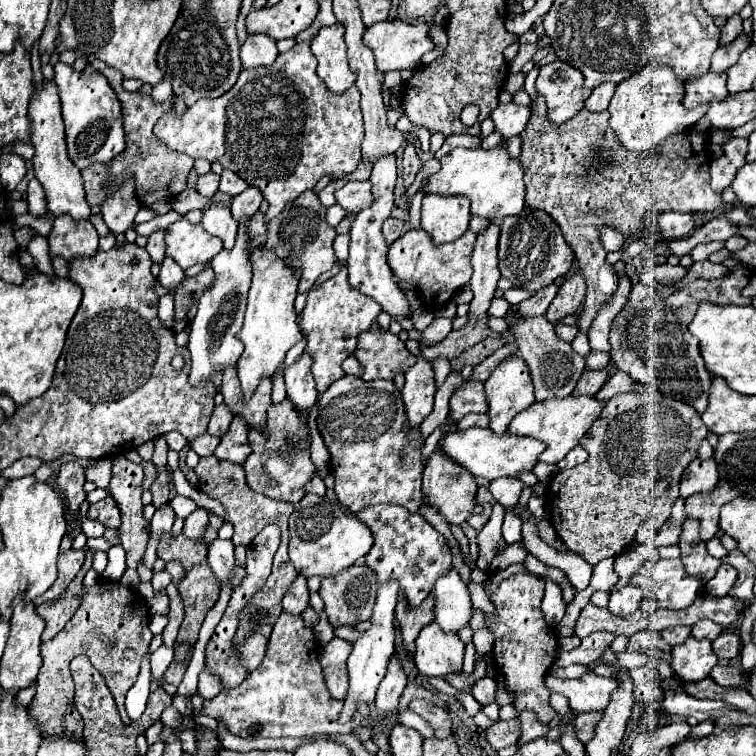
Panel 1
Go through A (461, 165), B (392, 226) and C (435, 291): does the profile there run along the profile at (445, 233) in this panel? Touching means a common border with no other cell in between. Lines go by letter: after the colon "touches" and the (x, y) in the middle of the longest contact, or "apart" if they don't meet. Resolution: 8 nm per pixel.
A: touches (454, 195)
B: apart
C: touches (444, 242)

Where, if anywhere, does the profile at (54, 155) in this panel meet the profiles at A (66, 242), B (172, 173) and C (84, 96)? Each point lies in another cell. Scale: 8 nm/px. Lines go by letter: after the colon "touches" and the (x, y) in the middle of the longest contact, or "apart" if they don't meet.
A: touches (72, 218)
B: touches (84, 189)
C: touches (64, 126)

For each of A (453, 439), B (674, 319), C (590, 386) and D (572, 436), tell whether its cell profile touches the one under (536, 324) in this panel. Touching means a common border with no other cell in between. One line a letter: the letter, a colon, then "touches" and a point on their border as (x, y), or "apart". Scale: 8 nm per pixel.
A: apart
B: apart
C: touches (577, 382)
D: touches (553, 398)

